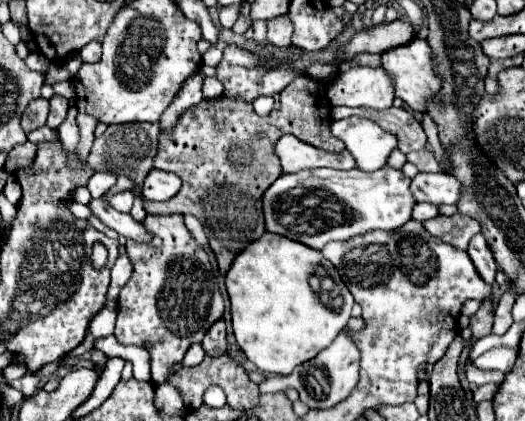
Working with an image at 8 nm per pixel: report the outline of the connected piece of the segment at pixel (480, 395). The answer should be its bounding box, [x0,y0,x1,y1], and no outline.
[472,384,498,404]

